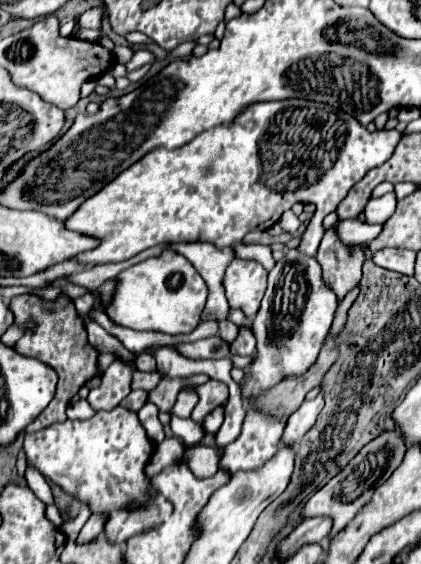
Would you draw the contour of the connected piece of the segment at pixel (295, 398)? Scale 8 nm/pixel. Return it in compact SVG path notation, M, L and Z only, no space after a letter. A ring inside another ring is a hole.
M356 286L354 290L350 290L350 292L340 300L340 306L338 306L338 310L336 310L334 324L332 324L332 328L330 328L330 332L328 332L328 338L326 338L326 342L324 342L320 354L318 354L318 360L316 360L302 376L284 376L276 386L272 386L264 396L260 396L260 400L256 402L254 408L258 408L260 412L270 412L270 414L274 414L274 416L290 416L290 414L304 402L304 396L306 396L312 388L320 386L324 374L328 372L328 368L330 368L330 366L336 362L336 358L338 358L338 350L336 350L336 342L334 342L334 340L336 340L336 336L342 332L342 328L344 328L344 324L346 324L346 320L348 320L348 308L350 308L352 302L356 300L356 296L358 296L358 286Z

